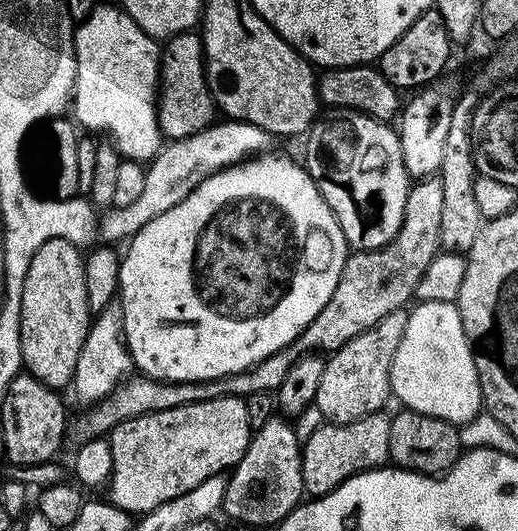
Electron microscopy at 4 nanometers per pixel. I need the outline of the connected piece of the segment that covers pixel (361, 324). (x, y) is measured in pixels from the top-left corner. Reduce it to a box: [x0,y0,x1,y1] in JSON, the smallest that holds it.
[72,176,444,442]

